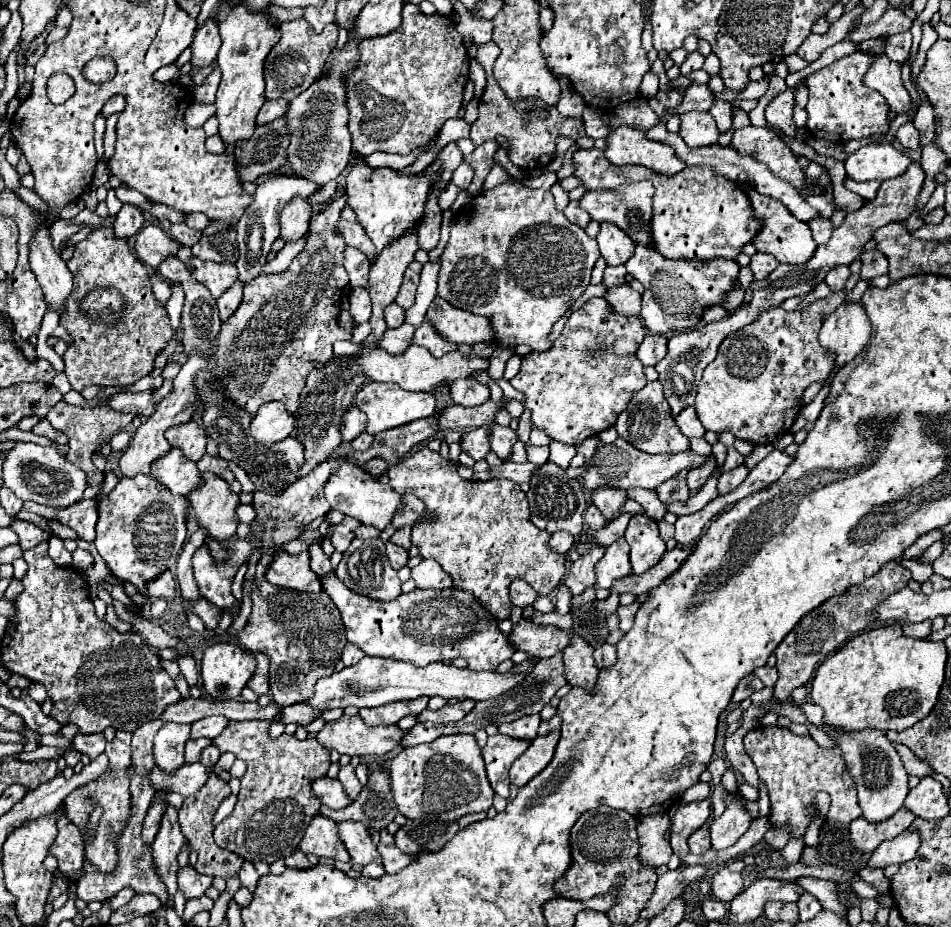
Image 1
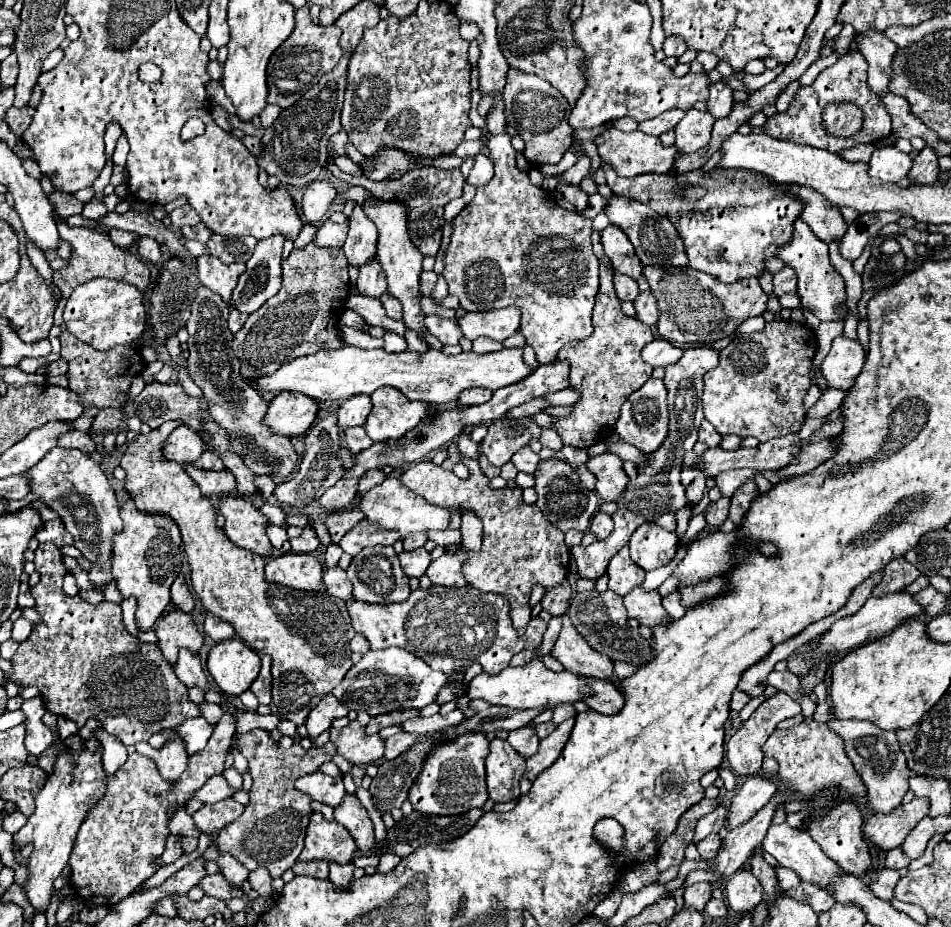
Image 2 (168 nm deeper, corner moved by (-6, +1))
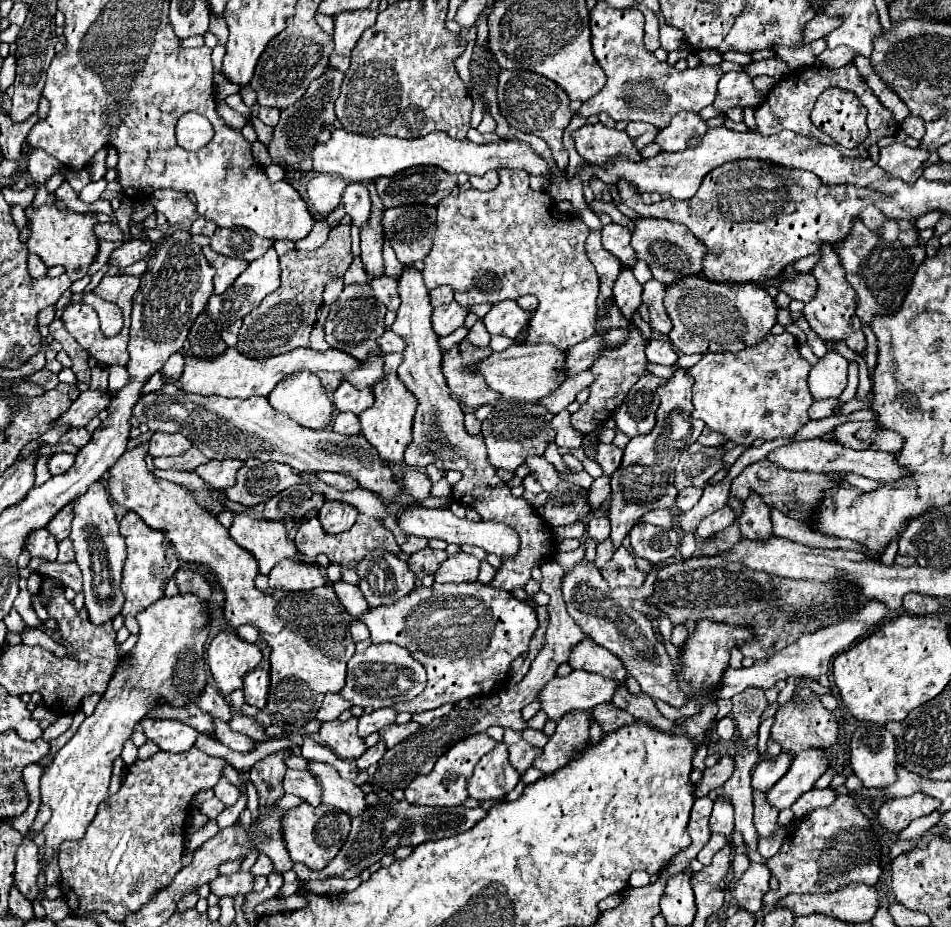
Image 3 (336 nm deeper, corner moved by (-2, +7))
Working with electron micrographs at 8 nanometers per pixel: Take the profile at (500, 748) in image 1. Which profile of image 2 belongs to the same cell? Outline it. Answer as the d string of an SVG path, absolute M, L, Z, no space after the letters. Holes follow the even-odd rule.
M492 739L486 759L486 785L496 803L516 801L520 797L518 781L524 775L524 759L516 755L508 741Z

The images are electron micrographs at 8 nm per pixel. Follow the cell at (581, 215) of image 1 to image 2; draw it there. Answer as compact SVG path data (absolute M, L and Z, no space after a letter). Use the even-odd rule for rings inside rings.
M558 183L558 187L556 187L556 191L560 191L562 195L564 195L564 199L566 201L570 201L574 207L576 207L576 211L578 213L582 213L584 209L586 209L586 205L588 205L588 195L578 187L578 185L568 185L568 183Z

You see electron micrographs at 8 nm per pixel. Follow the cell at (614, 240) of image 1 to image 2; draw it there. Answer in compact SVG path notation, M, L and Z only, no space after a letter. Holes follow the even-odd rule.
M608 225L602 231L602 245L604 245L604 253L608 255L616 271L632 279L638 279L642 275L642 263L636 257L630 239L626 239L626 233L620 227Z

